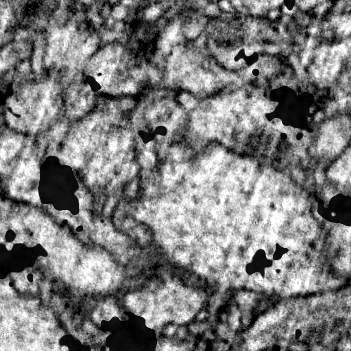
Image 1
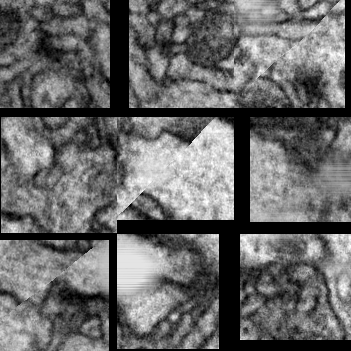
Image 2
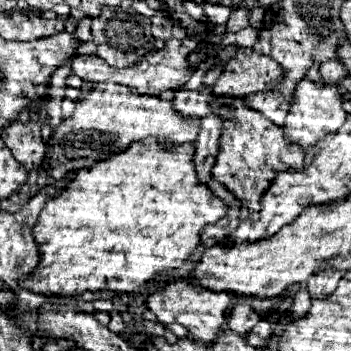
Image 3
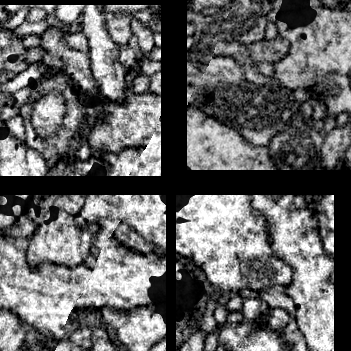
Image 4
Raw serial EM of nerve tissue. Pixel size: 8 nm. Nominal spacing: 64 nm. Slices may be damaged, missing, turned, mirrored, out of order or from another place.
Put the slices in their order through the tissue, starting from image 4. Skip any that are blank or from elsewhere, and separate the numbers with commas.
4, 2, 3, 1

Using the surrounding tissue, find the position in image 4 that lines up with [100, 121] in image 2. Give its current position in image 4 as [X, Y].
[91, 131]

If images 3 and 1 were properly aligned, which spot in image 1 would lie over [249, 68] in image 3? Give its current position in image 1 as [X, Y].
[101, 68]

